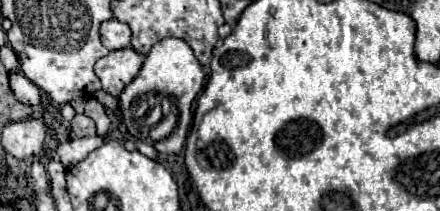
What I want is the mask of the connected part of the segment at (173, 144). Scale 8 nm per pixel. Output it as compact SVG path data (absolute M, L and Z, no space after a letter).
M164 38L164 40L160 40L146 54L146 60L144 60L138 76L120 94L122 114L126 118L128 128L130 128L130 104L132 104L134 98L138 98L140 94L146 94L146 92L158 92L162 96L172 96L172 98L176 98L180 116L178 116L176 130L170 134L170 144L166 144L166 148L162 148L162 152L166 152L166 150L170 150L168 154L180 152L180 148L184 146L186 134L188 134L188 126L192 122L192 104L194 104L194 98L204 88L204 80L206 80L206 74L204 74L200 62L196 60L196 56L192 54L190 46L184 40L180 40L180 38Z

